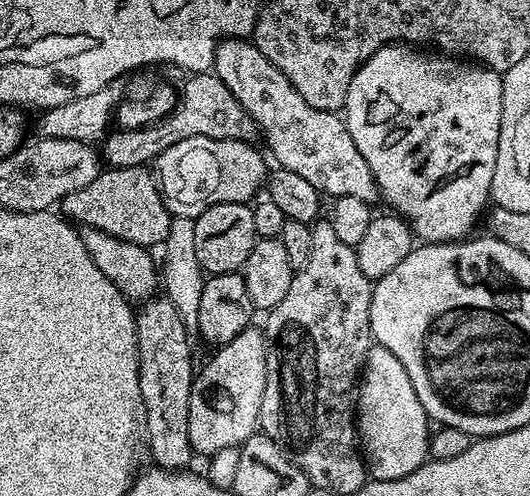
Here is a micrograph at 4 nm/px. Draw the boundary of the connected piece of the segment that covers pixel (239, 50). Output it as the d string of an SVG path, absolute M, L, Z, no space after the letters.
M249 38L221 39L214 50L212 71L224 85L228 85L232 97L236 97L252 117L255 128L266 138L281 170L304 177L304 181L310 182L323 196L360 197L360 201L369 204L379 198L368 161L364 161L360 149L356 149L345 118L333 111L321 111L308 105L308 101L296 93L288 77L260 53L253 41Z

